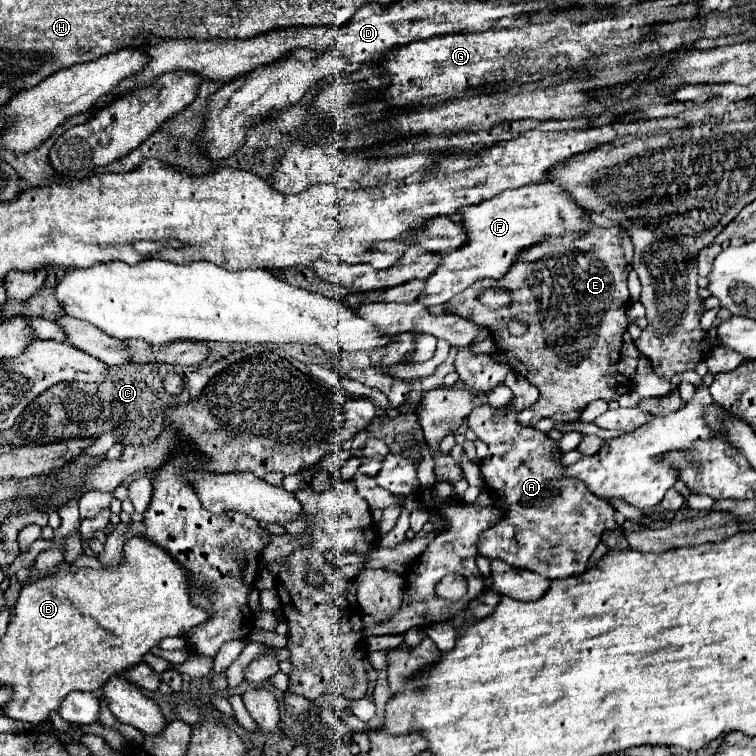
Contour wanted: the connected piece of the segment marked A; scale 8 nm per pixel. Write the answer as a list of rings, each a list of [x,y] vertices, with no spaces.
[[[508,373],[504,381],[514,397],[508,405],[492,409],[474,409],[468,415],[468,427],[488,445],[488,455],[480,461],[480,473],[486,487],[496,497],[502,517],[496,525],[480,533],[478,553],[498,557],[512,567],[528,569],[546,579],[564,579],[584,573],[594,547],[604,529],[614,529],[614,507],[592,495],[576,477],[566,477],[558,441],[550,435],[518,423],[518,413],[532,405],[532,385],[518,373]]]

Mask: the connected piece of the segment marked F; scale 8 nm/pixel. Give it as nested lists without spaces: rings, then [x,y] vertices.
[[[532,183],[518,189],[508,189],[488,201],[464,207],[460,209],[460,221],[456,225],[464,229],[468,241],[458,249],[436,253],[440,257],[438,269],[426,279],[426,287],[416,301],[426,307],[448,303],[476,279],[500,279],[522,249],[540,243],[548,235],[564,235],[568,231],[584,233],[588,223],[590,221],[584,219],[584,209],[572,203],[572,199],[552,183]]]

